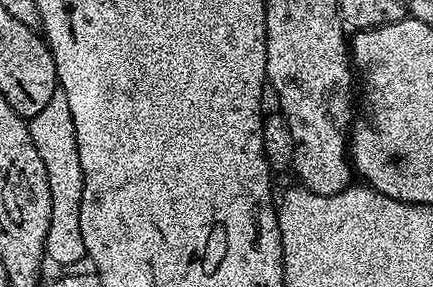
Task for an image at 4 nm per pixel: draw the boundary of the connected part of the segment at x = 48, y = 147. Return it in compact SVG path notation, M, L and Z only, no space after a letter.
M61 91L51 94L51 102L47 102L39 114L31 117L28 126L31 142L35 142L39 158L43 158L53 199L45 251L48 259L53 259L57 264L77 264L86 259L83 234L79 230L79 202L83 198L85 179L83 166L79 166L79 146L75 142L75 122L71 122L71 105L67 102L67 94Z

